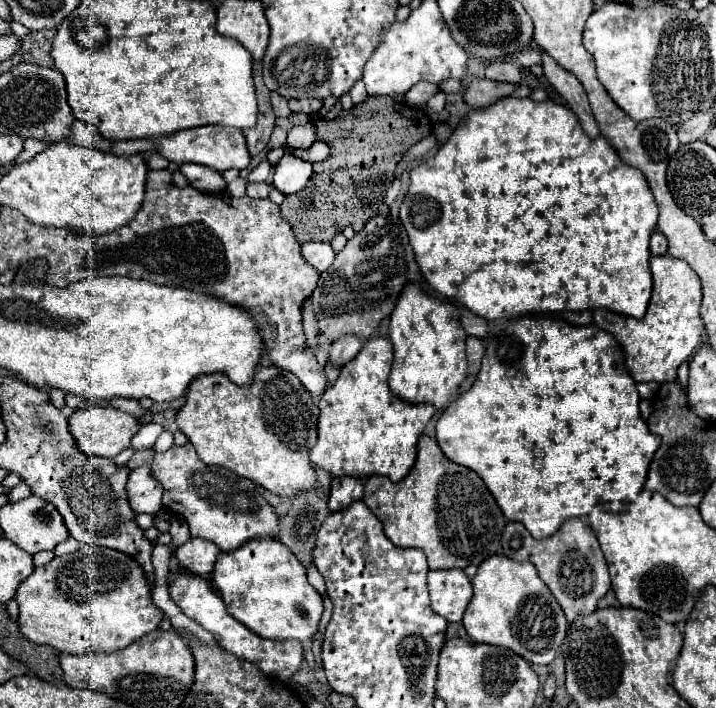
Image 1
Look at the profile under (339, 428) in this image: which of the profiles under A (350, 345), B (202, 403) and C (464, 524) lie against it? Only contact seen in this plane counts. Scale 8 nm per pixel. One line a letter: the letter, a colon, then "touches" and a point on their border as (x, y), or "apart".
A: touches (354, 356)
B: touches (316, 435)
C: touches (406, 474)

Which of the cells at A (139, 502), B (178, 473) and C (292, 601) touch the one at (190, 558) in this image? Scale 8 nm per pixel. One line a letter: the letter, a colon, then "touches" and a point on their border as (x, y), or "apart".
A: apart
B: touches (208, 540)
C: touches (214, 564)

